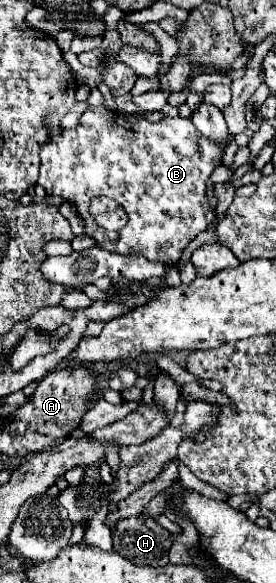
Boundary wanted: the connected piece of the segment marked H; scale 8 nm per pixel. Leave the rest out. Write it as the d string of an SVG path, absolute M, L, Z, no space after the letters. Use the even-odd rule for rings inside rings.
M137 515L121 519L113 529L113 551L133 561L135 565L149 567L167 565L169 547L171 533L163 529L153 517Z

